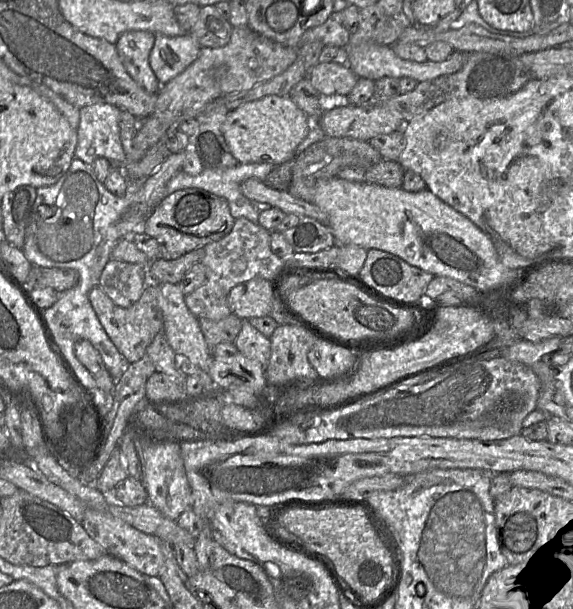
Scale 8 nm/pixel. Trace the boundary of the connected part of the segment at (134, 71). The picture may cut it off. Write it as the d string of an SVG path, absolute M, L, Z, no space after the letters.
M138 30L124 32L115 44L128 74L149 93L161 88L149 62L154 41L154 34Z

